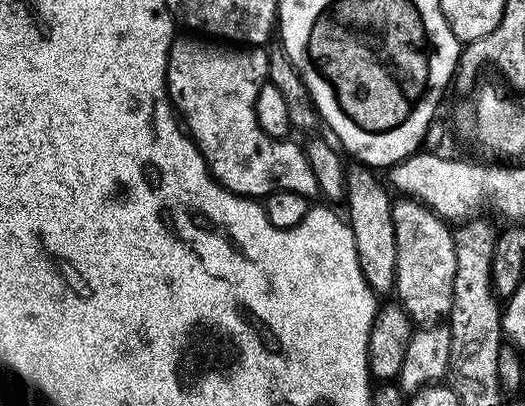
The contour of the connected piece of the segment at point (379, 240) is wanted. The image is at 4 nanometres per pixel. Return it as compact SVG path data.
M354 163L347 168L347 189L344 203L348 205L346 219L354 233L355 251L358 253L359 267L368 286L377 294L389 293L395 286L396 278L396 235L392 221L392 197L389 190L382 187L377 175L370 167Z

